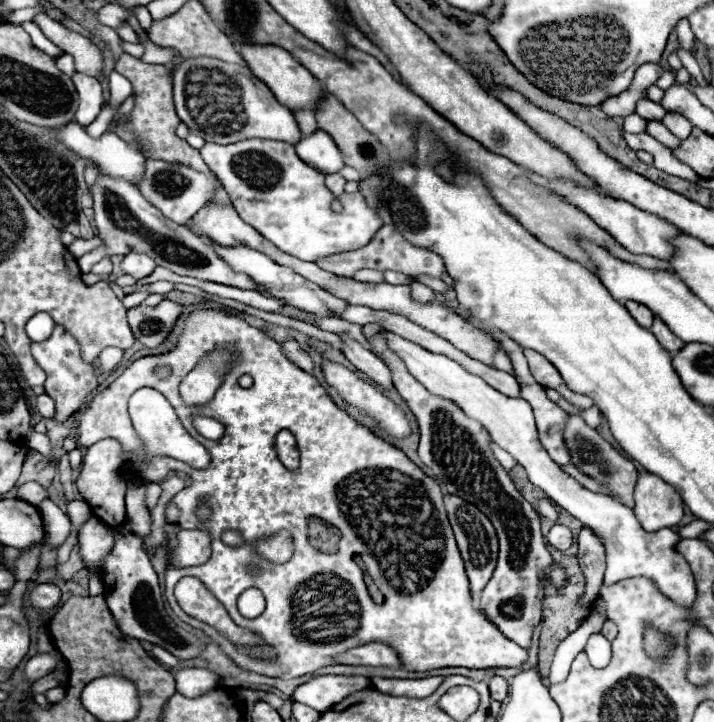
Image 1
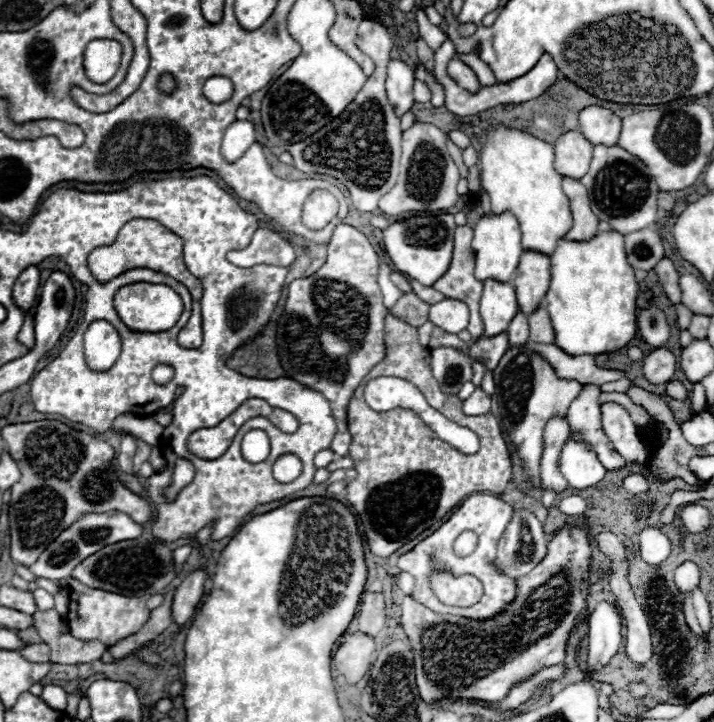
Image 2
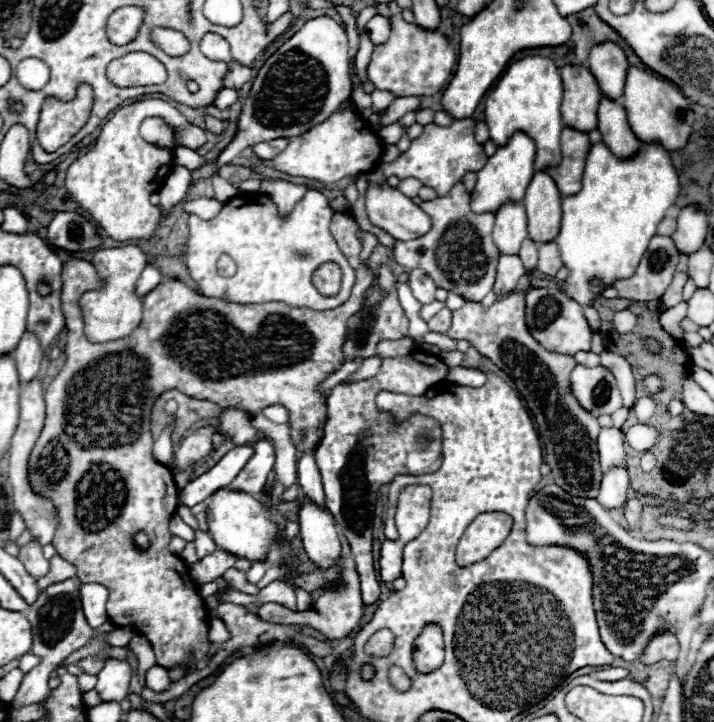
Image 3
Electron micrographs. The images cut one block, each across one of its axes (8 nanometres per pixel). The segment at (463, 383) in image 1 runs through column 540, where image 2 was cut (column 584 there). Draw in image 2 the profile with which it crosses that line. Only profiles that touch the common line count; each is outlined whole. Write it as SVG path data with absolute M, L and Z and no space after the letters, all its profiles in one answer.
M572 436L568 438L568 442L562 448L560 462L562 462L560 472L564 474L564 478L568 480L568 484L574 490L584 490L584 488L596 486L606 476L606 470L598 462L596 454L586 444L576 442Z

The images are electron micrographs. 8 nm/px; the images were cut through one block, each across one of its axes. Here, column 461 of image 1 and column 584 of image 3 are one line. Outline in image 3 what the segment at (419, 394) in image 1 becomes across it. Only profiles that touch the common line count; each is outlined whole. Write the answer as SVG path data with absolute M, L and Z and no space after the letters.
M512 290L490 308L478 302L464 302L462 308L452 310L452 326L446 332L454 340L468 340L480 354L502 368L516 384L516 390L534 416L540 440L544 444L544 462L550 466L550 476L568 494L580 498L596 498L602 482L602 468L598 460L598 420L586 412L570 392L570 372L576 360L566 354L548 352L542 348L526 326L526 292Z

